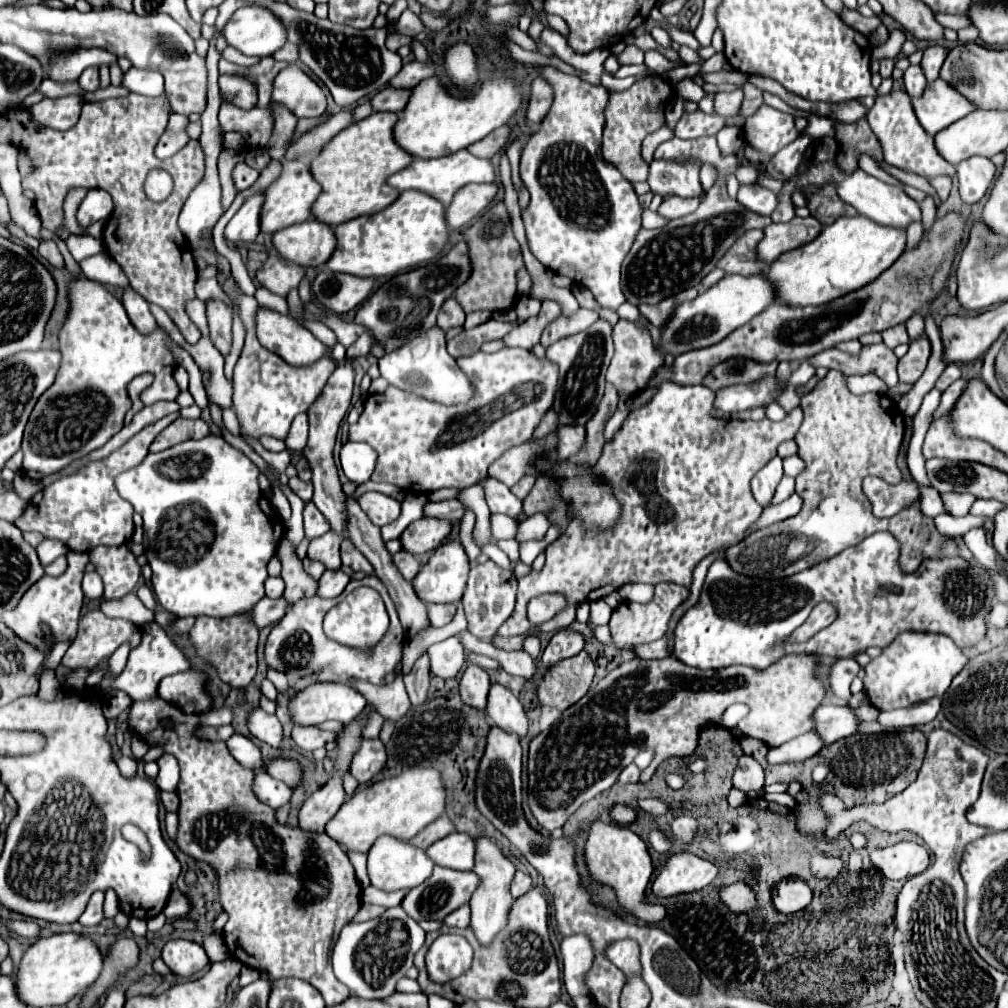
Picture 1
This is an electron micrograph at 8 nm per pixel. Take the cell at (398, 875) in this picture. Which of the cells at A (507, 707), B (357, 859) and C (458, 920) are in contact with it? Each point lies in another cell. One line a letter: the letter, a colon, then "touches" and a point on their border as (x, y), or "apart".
A: apart
B: touches (367, 869)
C: apart

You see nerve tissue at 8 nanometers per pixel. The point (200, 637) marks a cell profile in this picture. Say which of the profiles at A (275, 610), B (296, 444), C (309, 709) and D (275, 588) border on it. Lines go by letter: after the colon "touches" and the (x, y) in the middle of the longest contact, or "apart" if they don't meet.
A: touches (253, 623)
B: apart
C: apart
D: apart

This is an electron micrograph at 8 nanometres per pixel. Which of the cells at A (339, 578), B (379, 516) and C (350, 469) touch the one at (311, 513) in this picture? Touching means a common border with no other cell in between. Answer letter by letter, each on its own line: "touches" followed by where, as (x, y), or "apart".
A: apart
B: apart
C: apart

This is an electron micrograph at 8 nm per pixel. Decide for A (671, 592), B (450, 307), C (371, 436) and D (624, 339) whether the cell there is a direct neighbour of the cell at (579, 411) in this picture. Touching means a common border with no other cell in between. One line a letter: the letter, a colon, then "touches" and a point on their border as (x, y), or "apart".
A: apart
B: apart
C: touches (556, 380)
D: touches (612, 354)

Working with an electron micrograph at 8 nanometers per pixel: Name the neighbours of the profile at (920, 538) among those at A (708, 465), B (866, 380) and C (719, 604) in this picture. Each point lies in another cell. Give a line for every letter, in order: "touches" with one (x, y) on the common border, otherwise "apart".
A: touches (802, 420)
B: touches (863, 393)
C: touches (826, 560)

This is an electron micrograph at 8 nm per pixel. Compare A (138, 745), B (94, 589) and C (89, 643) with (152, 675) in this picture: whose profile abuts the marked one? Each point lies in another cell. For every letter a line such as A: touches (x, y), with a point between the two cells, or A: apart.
A: apart
B: apart
C: touches (141, 638)

